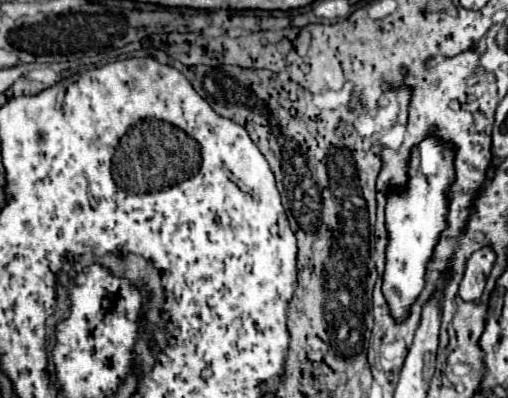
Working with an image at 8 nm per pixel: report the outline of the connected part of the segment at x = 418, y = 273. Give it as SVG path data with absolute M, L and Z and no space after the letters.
M428 136L420 146L412 150L410 160L410 182L402 194L390 194L386 206L386 226L388 226L388 254L386 254L386 272L384 272L384 296L388 300L390 312L394 318L406 318L416 296L424 288L424 270L432 254L438 234L446 228L446 188L454 180L452 168L454 152L450 144Z

